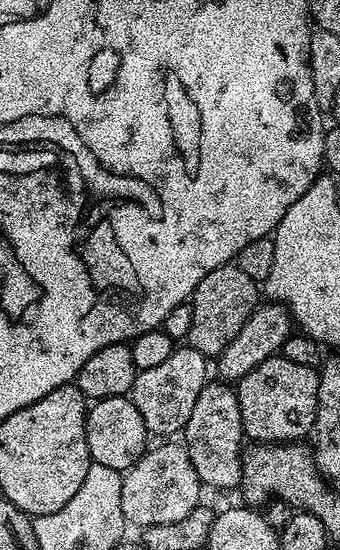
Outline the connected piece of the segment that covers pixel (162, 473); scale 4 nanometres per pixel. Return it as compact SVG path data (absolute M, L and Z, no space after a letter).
M182 443L148 447L139 461L128 472L123 473L123 519L128 525L136 524L136 529L139 530L157 526L161 522L177 522L201 503L199 491L201 485L197 470L193 470L193 462L189 462L189 454Z

